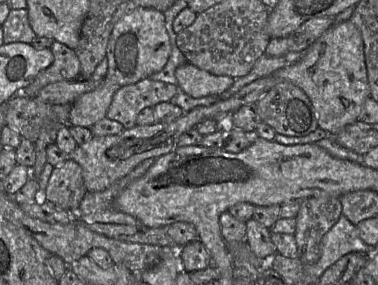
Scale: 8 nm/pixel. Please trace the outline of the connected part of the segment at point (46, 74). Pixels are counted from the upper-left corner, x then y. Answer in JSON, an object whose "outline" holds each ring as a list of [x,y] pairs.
{"outline":[[[53,41],[50,50],[54,56],[51,66],[41,71],[19,95],[34,99],[48,84],[80,77],[80,61],[74,50],[56,41]]]}

